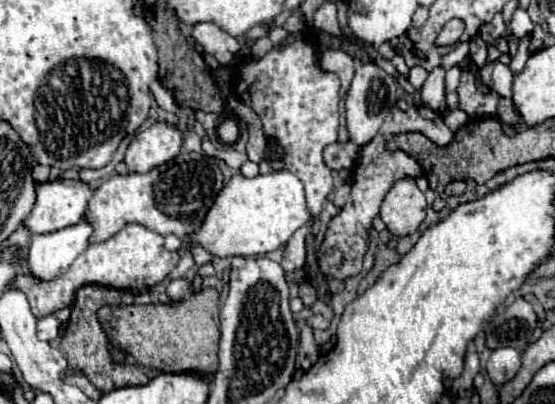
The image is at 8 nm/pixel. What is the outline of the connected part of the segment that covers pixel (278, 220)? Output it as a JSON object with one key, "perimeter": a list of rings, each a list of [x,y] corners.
{"perimeter":[[[271,172],[267,176],[245,178],[233,176],[219,192],[213,208],[205,214],[201,228],[189,236],[193,244],[203,246],[209,254],[227,256],[259,256],[283,246],[297,228],[309,220],[305,208],[305,192],[299,178],[291,172]]]}

